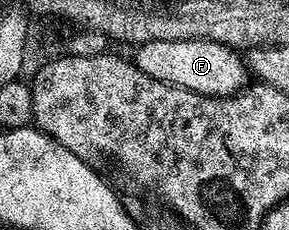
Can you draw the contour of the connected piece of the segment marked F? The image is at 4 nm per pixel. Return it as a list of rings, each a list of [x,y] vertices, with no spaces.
[[[198,39],[182,41],[147,41],[135,49],[134,63],[142,74],[150,74],[163,84],[185,88],[203,96],[236,94],[249,83],[250,69],[245,57],[218,41]]]

